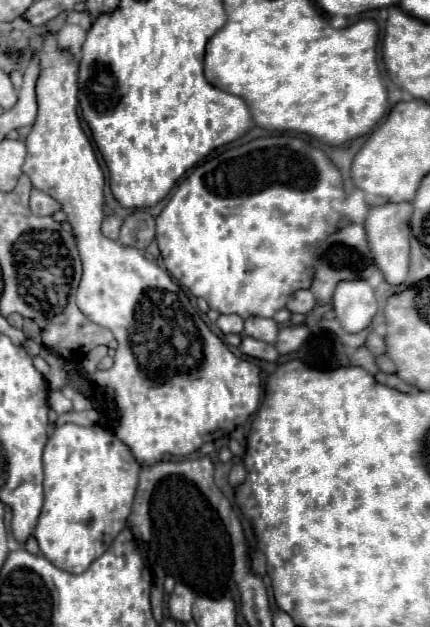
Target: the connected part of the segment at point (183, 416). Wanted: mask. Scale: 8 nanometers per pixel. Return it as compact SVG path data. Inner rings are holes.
M48 31L42 37L38 59L38 117L26 137L28 155L22 171L36 189L52 195L62 205L74 229L84 267L76 305L90 321L110 329L118 341L112 369L96 373L92 379L104 379L116 391L116 405L120 409L116 437L138 461L148 451L190 455L204 443L202 435L228 427L232 431L256 413L262 397L260 369L236 357L208 329L166 269L148 261L142 249L126 247L102 235L104 173L76 115L78 83L74 55L70 49L60 47L56 33Z

